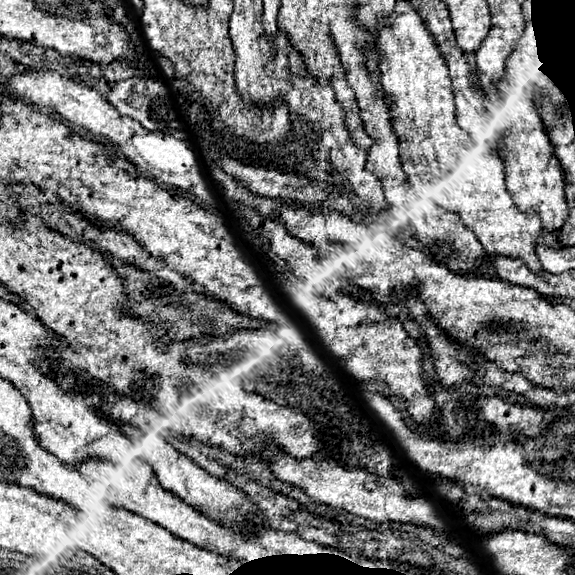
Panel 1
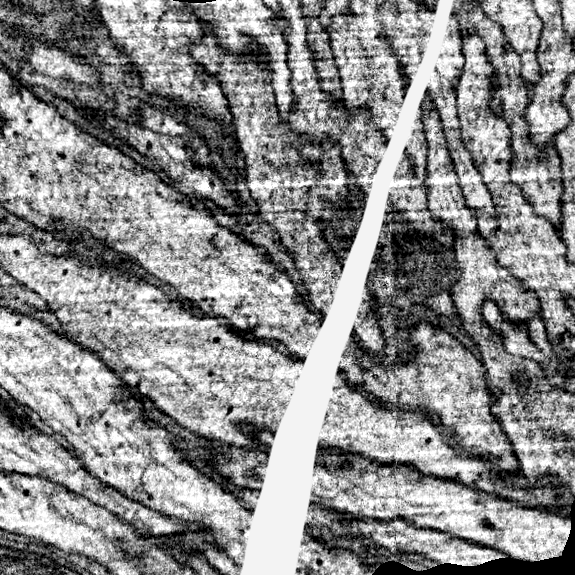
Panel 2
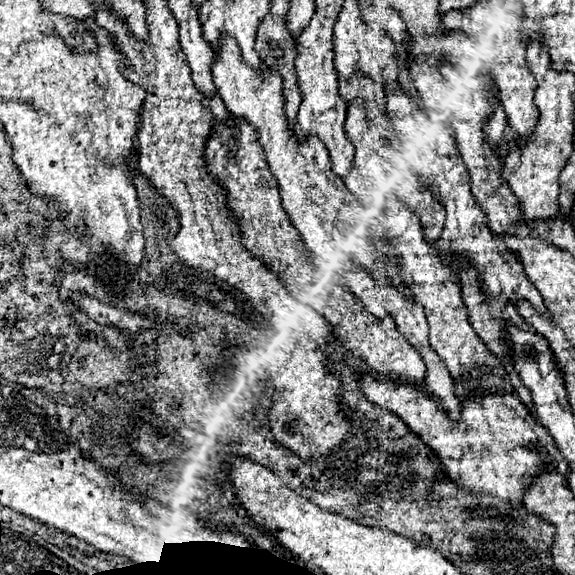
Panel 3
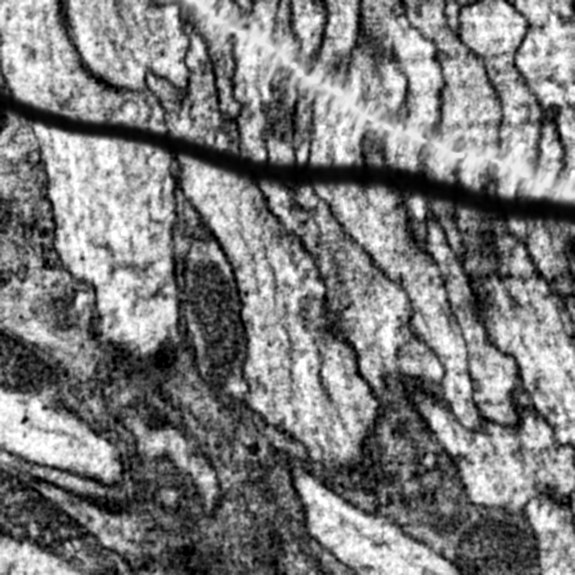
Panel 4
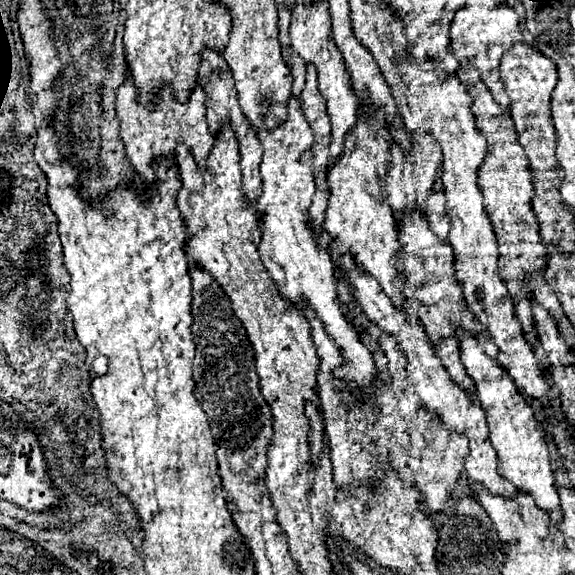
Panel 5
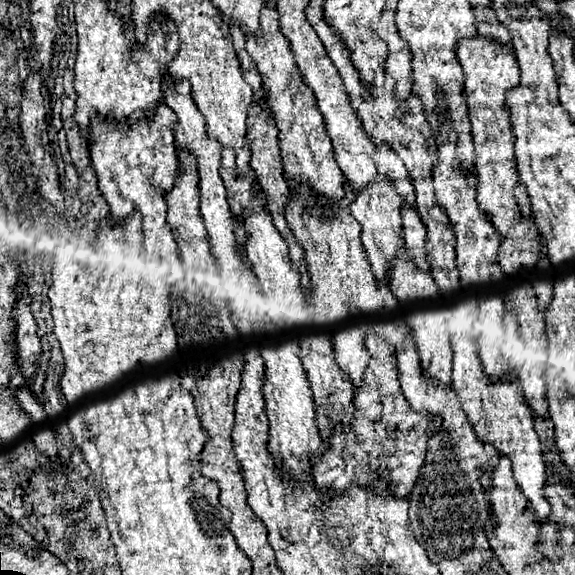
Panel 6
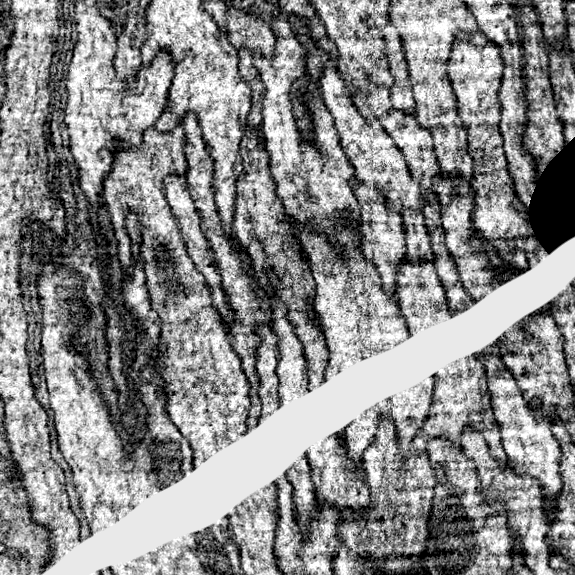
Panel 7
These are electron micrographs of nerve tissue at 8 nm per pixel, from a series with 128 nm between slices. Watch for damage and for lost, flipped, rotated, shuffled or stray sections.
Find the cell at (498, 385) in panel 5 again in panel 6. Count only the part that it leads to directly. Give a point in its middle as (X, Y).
(499, 415)

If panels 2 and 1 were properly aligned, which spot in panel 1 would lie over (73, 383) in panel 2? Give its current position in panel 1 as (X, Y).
(71, 382)

